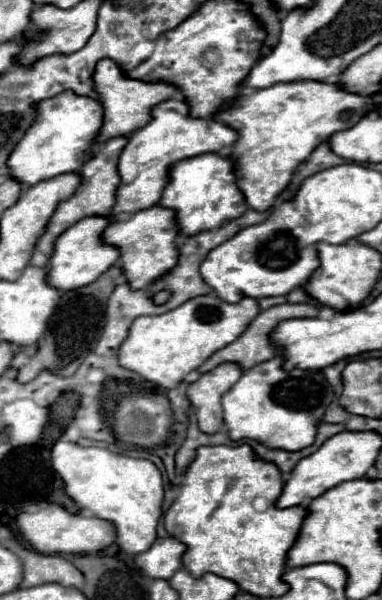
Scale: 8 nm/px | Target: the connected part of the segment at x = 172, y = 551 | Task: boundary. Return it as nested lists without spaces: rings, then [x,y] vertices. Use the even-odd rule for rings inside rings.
[[[167,536],[159,538],[147,552],[135,556],[135,564],[141,572],[145,572],[151,578],[163,578],[169,580],[173,572],[183,568],[183,554],[185,544],[181,544],[177,538]]]

